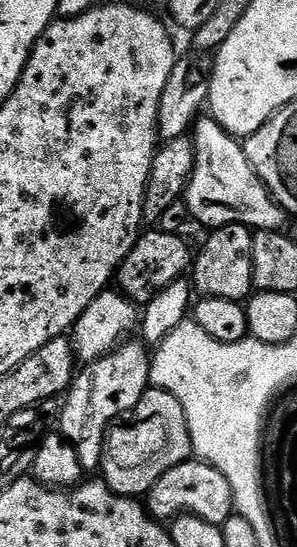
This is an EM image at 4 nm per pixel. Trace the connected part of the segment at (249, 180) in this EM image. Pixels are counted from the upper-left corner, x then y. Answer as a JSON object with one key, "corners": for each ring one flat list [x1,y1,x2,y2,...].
{"corners":[[209,114,202,115,193,125,191,139,195,150,195,166,183,197,190,217,196,223,198,220,206,224,209,230,228,224,242,224,254,230,268,229,269,211,275,208,275,201,259,174,255,174,242,141,223,131]]}

